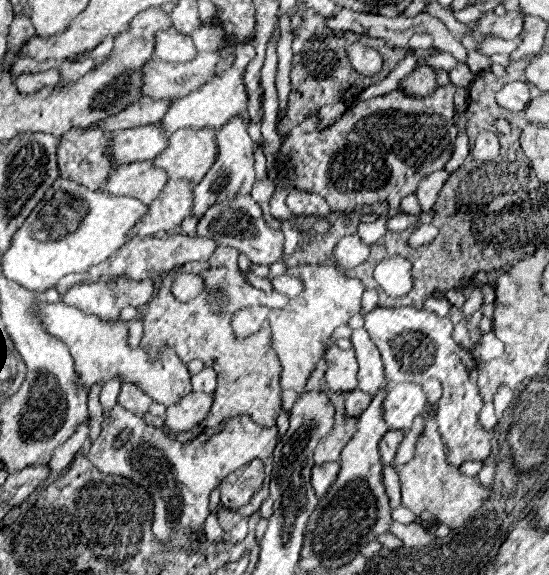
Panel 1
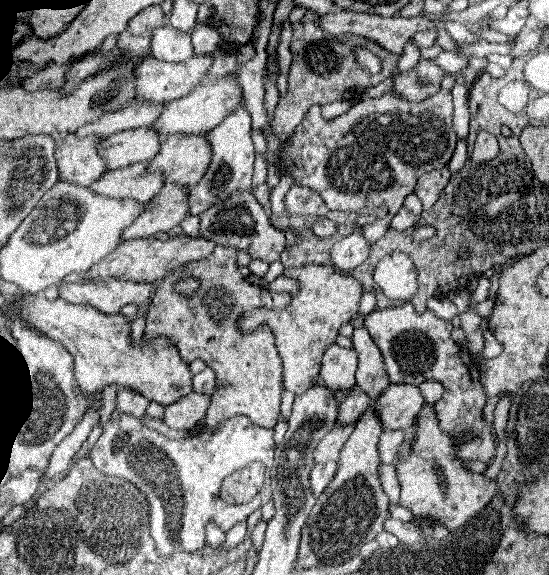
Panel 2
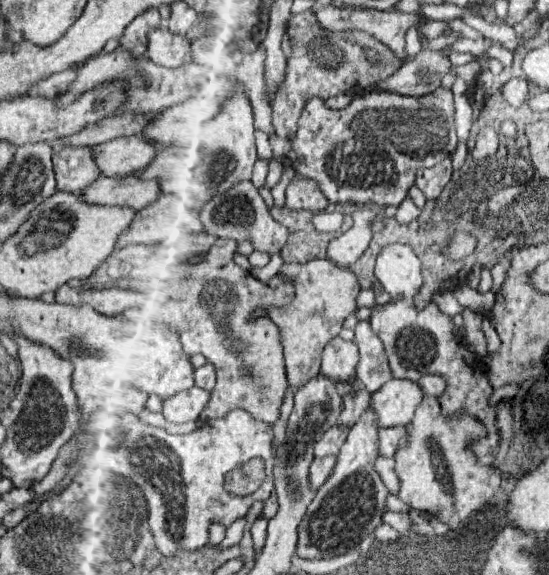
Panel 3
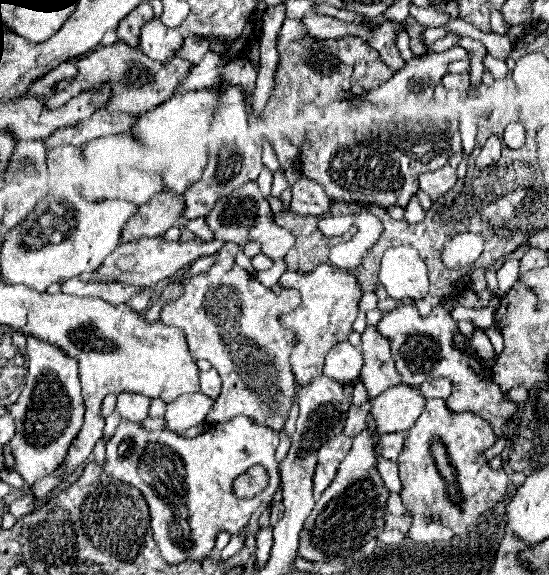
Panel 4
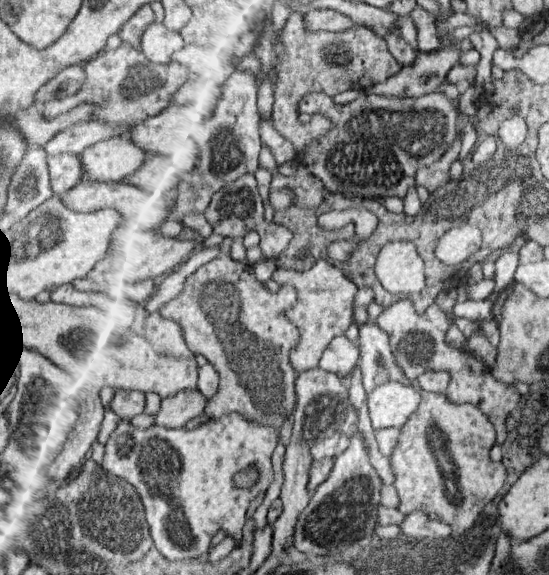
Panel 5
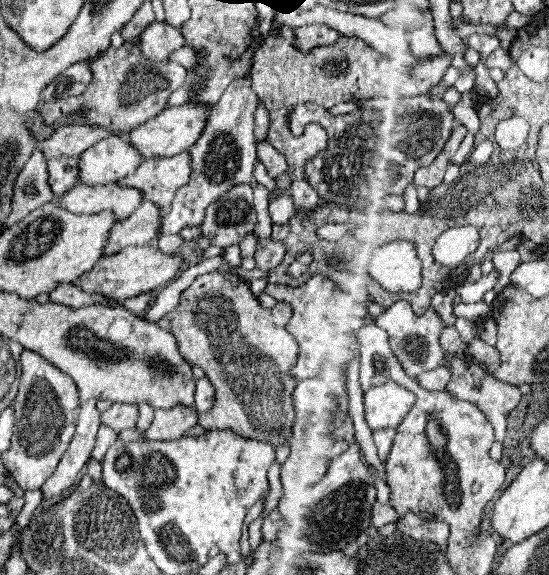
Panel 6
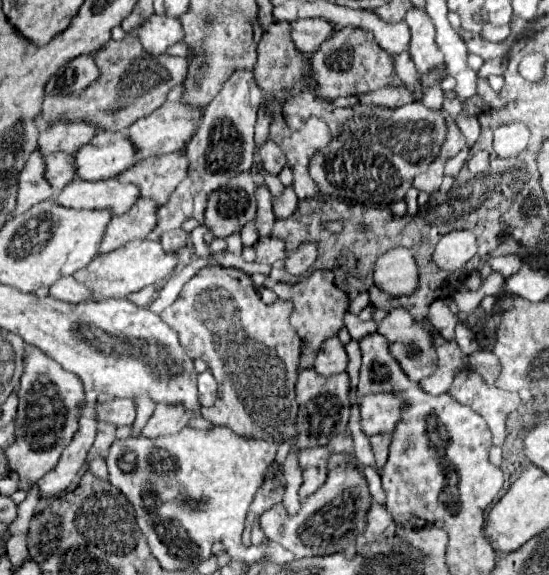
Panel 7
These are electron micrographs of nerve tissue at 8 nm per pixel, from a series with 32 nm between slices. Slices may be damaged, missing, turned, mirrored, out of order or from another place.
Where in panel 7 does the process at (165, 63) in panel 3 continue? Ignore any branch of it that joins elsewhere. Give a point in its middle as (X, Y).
(162, 31)

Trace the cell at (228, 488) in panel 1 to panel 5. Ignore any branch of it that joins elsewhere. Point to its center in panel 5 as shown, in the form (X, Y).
(244, 479)

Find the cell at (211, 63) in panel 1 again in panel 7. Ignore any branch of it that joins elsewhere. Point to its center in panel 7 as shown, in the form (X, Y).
(131, 84)

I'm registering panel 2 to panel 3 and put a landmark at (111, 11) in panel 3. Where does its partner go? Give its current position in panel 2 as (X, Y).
(112, 5)

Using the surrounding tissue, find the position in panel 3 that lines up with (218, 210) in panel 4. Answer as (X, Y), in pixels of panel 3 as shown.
(212, 205)

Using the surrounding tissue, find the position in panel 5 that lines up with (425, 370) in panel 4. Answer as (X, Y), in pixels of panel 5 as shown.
(422, 365)

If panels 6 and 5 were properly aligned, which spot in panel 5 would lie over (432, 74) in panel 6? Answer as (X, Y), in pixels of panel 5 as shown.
(434, 74)

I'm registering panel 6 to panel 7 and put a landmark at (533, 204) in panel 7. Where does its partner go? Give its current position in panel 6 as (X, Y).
(534, 198)

